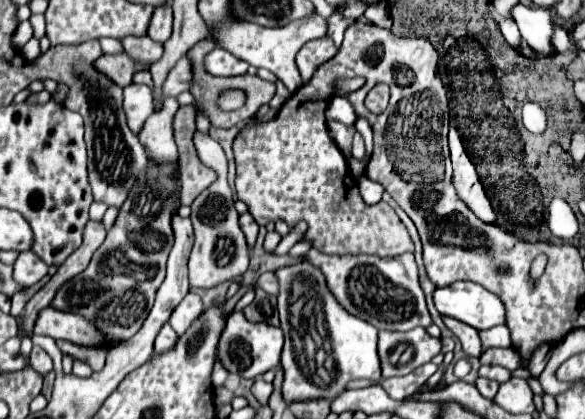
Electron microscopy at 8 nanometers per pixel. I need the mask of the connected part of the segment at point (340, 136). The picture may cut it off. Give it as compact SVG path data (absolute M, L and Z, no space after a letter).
M329 122L329 136L335 140L335 144L341 148L341 152L349 158L349 152L351 152L351 142L353 142L353 134L355 134L355 128L349 128L341 122Z

